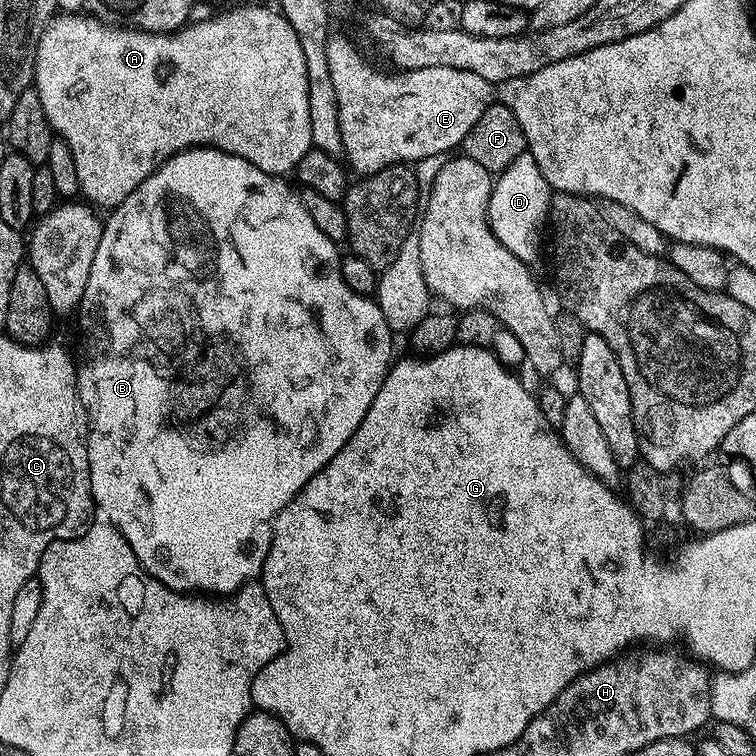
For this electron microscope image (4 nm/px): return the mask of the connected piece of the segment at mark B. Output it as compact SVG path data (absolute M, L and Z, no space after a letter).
M201 146L201 147L199 147L199 148L190 148L190 149L188 149L188 151L187 151L187 152L180 152L180 153L178 153L178 155L177 155L177 156L171 156L171 157L170 157L170 158L169 158L169 159L168 159L168 160L167 160L167 162L165 162L165 163L164 163L164 165L163 165L163 166L161 166L161 167L160 167L160 169L159 169L159 170L158 170L158 171L156 171L156 172L155 172L155 173L154 173L154 174L150 174L150 178L146 178L146 182L142 182L142 186L138 186L138 190L134 190L134 194L130 194L130 195L129 195L129 196L127 196L127 198L126 198L126 199L124 199L124 201L123 201L123 202L122 202L122 203L120 203L120 204L119 204L119 205L118 205L118 207L117 207L117 208L114 208L114 209L111 209L111 212L110 212L110 215L109 215L109 216L112 216L112 217L110 217L110 218L109 218L109 220L107 220L107 219L105 219L105 220L104 220L104 221L103 221L103 224L102 224L102 238L101 238L101 239L100 239L100 241L99 241L99 242L98 242L98 254L94 254L94 262L93 262L93 263L92 263L92 265L91 265L91 266L90 266L90 278L89 278L89 279L88 279L88 281L87 281L87 282L86 282L86 290L85 290L85 291L84 291L84 297L82 297L82 299L80 299L80 307L79 307L79 309L78 309L78 317L79 317L79 316L80 316L80 332L81 332L81 336L80 336L80 340L81 340L81 342L82 342L82 343L84 343L84 361L83 361L83 360L82 360L82 359L81 359L81 360L80 360L80 361L79 361L79 364L78 364L78 371L77 371L77 373L76 373L76 391L77 391L77 393L78 393L78 404L79 404L79 407L80 407L80 408L81 408L81 409L84 409L84 408L88 408L88 428L87 428L87 424L86 424L86 447L87 447L87 450L88 450L88 473L89 473L89 474L90 474L90 475L91 475L91 476L92 476L92 498L93 498L93 501L95 501L95 502L97 502L97 504L99 504L99 505L105 505L105 506L106 506L106 509L107 509L107 513L108 513L108 515L109 515L109 516L111 516L111 517L112 517L112 519L113 519L113 520L116 520L116 522L117 522L117 523L118 523L118 524L119 524L119 527L120 527L120 529L123 529L123 532L125 532L125 533L126 533L126 535L127 535L127 536L128 536L128 539L130 539L130 540L131 540L131 549L133 549L133 550L134 550L134 551L135 551L135 553L137 553L137 554L138 554L138 555L139 555L139 556L140 556L140 561L141 561L141 562L142 562L142 563L143 563L143 565L148 565L148 568L151 568L151 570L152 570L152 572L155 572L155 573L156 573L156 574L157 574L157 575L158 575L158 576L161 576L161 577L162 577L162 578L166 578L166 582L167 582L167 583L168 583L168 584L169 584L169 583L170 583L170 582L174 582L174 581L175 581L175 580L177 580L177 581L178 581L178 582L190 582L190 586L186 586L186 594L190 594L190 593L193 593L193 592L199 592L199 593L202 593L202 594L211 594L211 593L210 593L210 592L212 592L212 593L214 593L214 594L218 594L218 595L217 595L217 596L230 596L230 595L233 595L233 594L234 594L234 593L235 593L235 592L236 592L236 591L237 591L237 589L239 589L239 588L240 588L240 587L241 587L241 586L242 586L242 585L244 585L244 584L251 584L251 583L253 583L253 581L255 581L255 580L256 580L256 579L257 579L257 577L259 577L259 576L260 576L260 575L261 575L261 572L262 572L262 569L263 569L263 566L264 566L264 559L265 559L265 558L266 558L266 554L267 554L267 553L268 553L268 551L269 551L269 550L270 550L270 546L271 546L271 545L272 545L272 521L273 521L273 520L275 520L275 518L276 518L276 516L277 516L277 515L278 515L278 514L279 514L279 513L280 513L280 512L281 512L281 511L282 511L282 510L283 510L283 509L284 509L284 507L285 507L285 506L287 506L287 505L288 505L288 503L290 503L290 502L291 502L291 500L292 500L292 499L294 499L294 497L296 497L296 496L297 496L297 494L298 494L298 493L299 493L299 492L300 492L300 491L301 491L301 490L303 490L303 488L304 488L304 487L305 487L305 486L306 486L306 482L310 482L310 478L314 478L314 474L318 474L318 473L319 473L319 472L320 472L320 471L322 471L322 469L323 469L323 468L324 468L324 467L325 467L325 466L326 466L326 462L330 462L330 458L334 458L334 454L338 454L338 450L342 450L342 446L346 446L346 442L347 442L347 441L348 441L348 439L349 439L349 438L350 438L350 437L351 437L351 436L352 436L352 435L354 435L354 433L356 433L356 431L357 431L357 430L358 430L358 426L359 426L359 425L360 425L360 423L361 423L361 422L362 422L362 418L366 418L366 410L370 410L370 402L374 402L374 394L378 394L378 390L379 390L379 389L380 389L380 387L381 387L381 386L382 386L382 382L383 382L383 381L384 381L384 376L385 376L385 375L386 375L386 374L387 374L387 372L388 372L388 369L389 369L389 367L390 367L390 365L391 365L391 364L392 364L392 363L393 363L393 360L394 360L394 355L393 355L393 356L392 356L392 339L394 339L394 333L393 333L393 331L392 331L392 329L391 329L391 328L389 328L389 327L388 327L388 323L387 323L387 322L386 322L386 318L385 318L385 317L384 317L384 315L383 315L383 314L382 314L382 310L381 310L381 309L380 309L380 306L379 306L379 304L377 304L377 303L376 303L376 301L375 301L375 299L373 299L373 297L371 297L371 296L363 296L363 295L362 295L362 294L354 294L354 290L350 290L350 286L346 286L346 282L342 282L342 278L341 278L341 277L340 277L340 257L341 257L341 253L340 253L340 252L339 252L339 251L338 251L338 245L336 245L336 243L334 243L334 242L333 242L333 241L332 241L332 240L331 240L331 239L330 239L330 238L326 238L326 234L322 234L322 230L318 230L318 226L314 226L314 218L310 218L310 214L309 214L309 213L308 213L308 211L307 211L307 210L306 210L306 206L305 206L305 205L304 205L304 201L303 201L303 199L301 199L301 197L300 197L300 196L299 196L299 195L298 195L298 192L295 192L295 190L294 190L294 189L292 189L292 188L291 188L291 186L290 186L290 185L288 185L288 184L287 184L287 182L286 182L286 181L287 181L287 179L284 179L284 178L281 178L281 177L278 177L278 176L271 176L271 175L270 175L270 174L269 174L269 172L263 172L263 171L262 171L262 170L258 170L258 166L254 166L254 165L253 165L253 164L252 164L252 163L250 163L250 161L249 161L249 160L243 160L243 159L242 159L242 158L238 158L238 157L237 157L237 156L235 156L235 155L234 155L234 154L226 154L226 153L225 153L225 152L220 152L220 151L219 151L219 150L218 150L218 149L217 149L217 148L210 148L210 147L207 147L207 146Z

